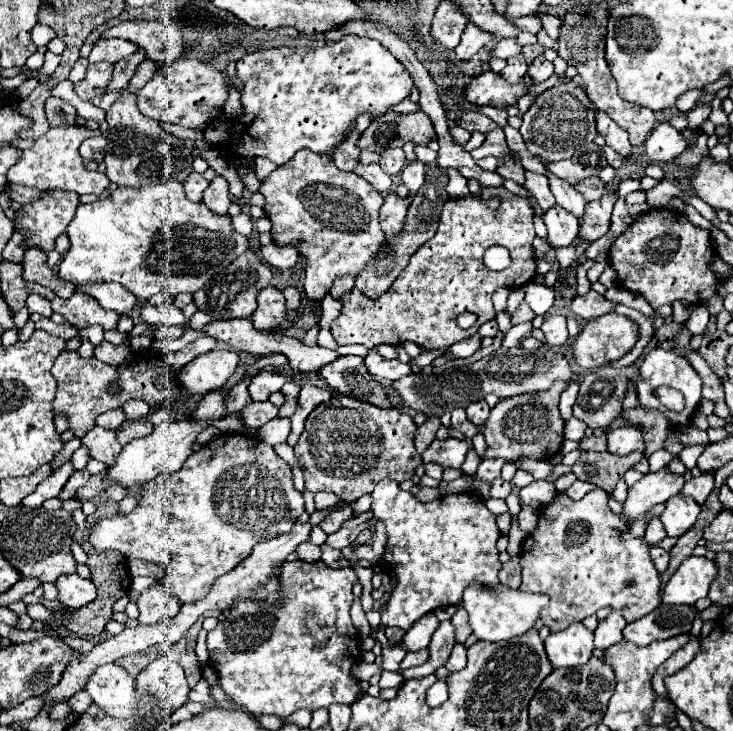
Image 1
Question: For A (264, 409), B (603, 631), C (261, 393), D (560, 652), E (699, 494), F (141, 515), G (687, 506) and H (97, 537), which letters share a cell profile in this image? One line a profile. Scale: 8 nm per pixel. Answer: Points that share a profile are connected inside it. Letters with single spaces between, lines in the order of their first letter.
A
B
C
D
E
F H
G

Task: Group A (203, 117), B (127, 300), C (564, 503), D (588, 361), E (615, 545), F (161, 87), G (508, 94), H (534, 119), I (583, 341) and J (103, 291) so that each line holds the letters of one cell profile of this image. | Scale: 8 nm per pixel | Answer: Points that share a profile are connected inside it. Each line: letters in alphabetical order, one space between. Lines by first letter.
A F
B J
C E
D I
G
H

